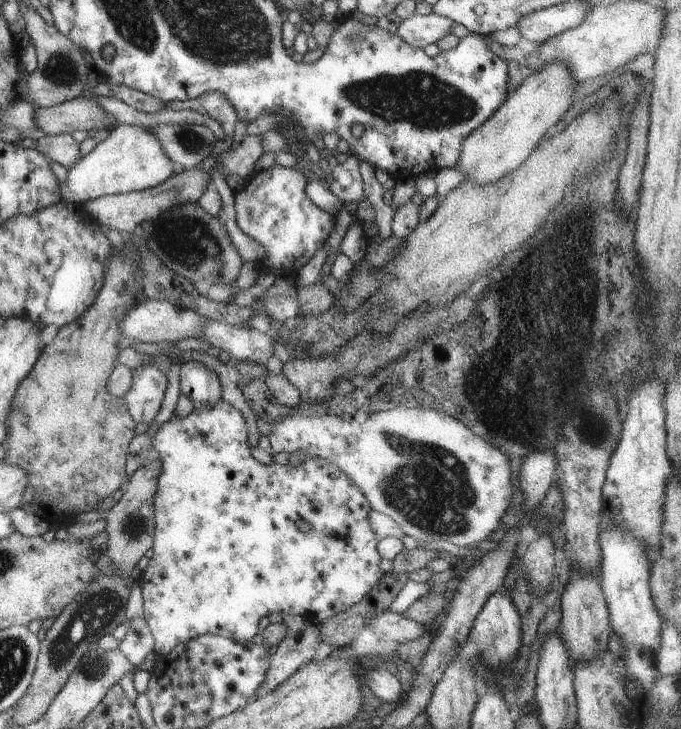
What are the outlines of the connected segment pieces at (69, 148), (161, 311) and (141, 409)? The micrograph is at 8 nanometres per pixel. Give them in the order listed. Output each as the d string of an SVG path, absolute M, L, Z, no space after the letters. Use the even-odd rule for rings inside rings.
M70 133L46 135L37 139L35 147L48 161L57 162L66 170L79 158L78 142Z
M157 299L139 301L119 323L122 336L137 339L143 342L175 342L190 336L198 338L206 318L189 309L179 309L171 303Z
M150 365L131 370L131 384L122 399L136 424L149 425L157 416L163 398L166 372L159 372L157 368Z

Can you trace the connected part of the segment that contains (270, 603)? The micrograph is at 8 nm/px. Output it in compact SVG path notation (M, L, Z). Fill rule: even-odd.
M221 398L210 410L193 409L187 416L173 417L155 427L150 433L151 460L159 462L160 473L152 500L155 523L151 545L152 556L146 560L146 566L142 568L137 584L140 586L142 594L144 621L153 635L153 651L156 655L167 654L176 644L187 642L197 635L210 634L234 641L250 641L251 637L257 634L257 621L271 612L277 612L282 616L308 617L322 622L344 608L355 604L382 575L378 565L380 556L376 549L379 538L368 523L368 514L372 508L364 494L360 492L359 487L353 485L336 464L321 457L307 457L299 464L280 465L274 462L267 465L260 464L249 453L247 428L243 416ZM297 520L308 522L310 530L305 533L299 532L295 527Z

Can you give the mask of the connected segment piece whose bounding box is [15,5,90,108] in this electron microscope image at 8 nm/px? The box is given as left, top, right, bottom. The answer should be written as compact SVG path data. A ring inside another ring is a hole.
M19 5L25 30L36 50L37 68L16 83L15 94L21 101L38 107L52 107L78 97L88 80L88 66L83 61L82 50L64 37L53 25L41 19L34 8Z

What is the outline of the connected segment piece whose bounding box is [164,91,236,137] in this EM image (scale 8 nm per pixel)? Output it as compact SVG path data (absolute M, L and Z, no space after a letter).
M213 91L203 93L194 99L171 101L164 105L172 111L188 110L208 116L221 125L224 136L231 137L236 121L236 112L224 94Z

